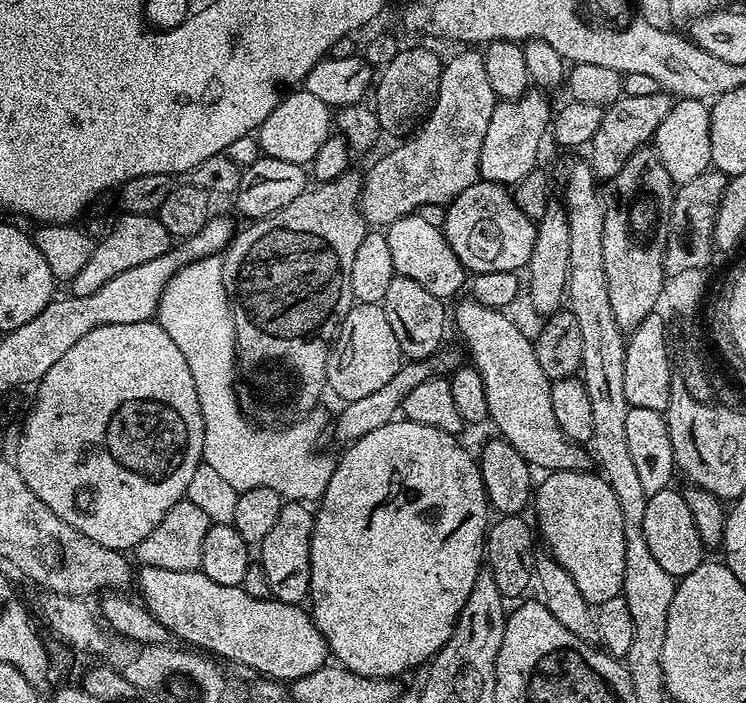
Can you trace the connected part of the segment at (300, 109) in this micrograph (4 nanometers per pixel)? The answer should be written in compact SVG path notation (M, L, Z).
M292 90L284 99L270 110L270 118L262 122L258 129L260 136L260 152L270 158L282 158L282 162L294 162L295 164L311 165L312 160L318 154L322 142L333 131L332 116L327 104L323 104L314 94L303 90Z

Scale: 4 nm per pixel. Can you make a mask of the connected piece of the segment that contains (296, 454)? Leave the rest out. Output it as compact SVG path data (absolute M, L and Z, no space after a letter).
M219 255L191 260L176 271L174 278L170 278L158 309L158 323L162 330L166 330L166 334L170 334L170 338L174 338L174 346L182 350L186 366L190 366L190 374L194 374L194 390L198 390L198 406L202 410L204 423L203 463L215 469L237 493L255 488L269 488L288 502L319 501L330 482L334 467L333 457L316 452L320 435L324 432L323 418L316 416L317 414L308 414L297 419L300 421L293 428L280 428L277 432L271 432L268 428L255 428L240 413L240 404L236 401L236 323L232 317L232 307L228 305L226 286L222 282L223 265L223 259Z

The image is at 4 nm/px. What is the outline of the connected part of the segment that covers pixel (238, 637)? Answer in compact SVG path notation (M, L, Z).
M146 565L139 569L138 584L139 580L139 599L143 606L177 641L193 649L203 650L221 661L245 664L252 668L253 673L260 675L261 672L264 676L291 682L306 674L314 674L314 670L325 667L327 660L324 659L329 659L328 643L325 642L324 635L318 630L311 615L299 604L283 604L282 601L271 598L259 600L244 592L243 587L218 586L218 582L210 582L210 578L206 578L206 574L199 570L179 572Z

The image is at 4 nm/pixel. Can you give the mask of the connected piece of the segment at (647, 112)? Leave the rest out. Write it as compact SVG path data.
M661 90L654 94L641 94L638 98L623 95L619 100L604 109L604 117L587 149L587 163L592 166L592 173L597 181L608 182L618 174L630 154L645 147L655 137L662 118L670 114L674 100L669 93Z

